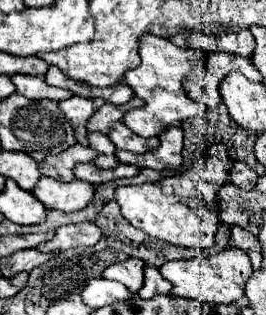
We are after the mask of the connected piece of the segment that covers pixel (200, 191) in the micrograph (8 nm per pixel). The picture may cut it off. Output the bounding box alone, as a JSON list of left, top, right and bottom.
[115,143,233,247]

